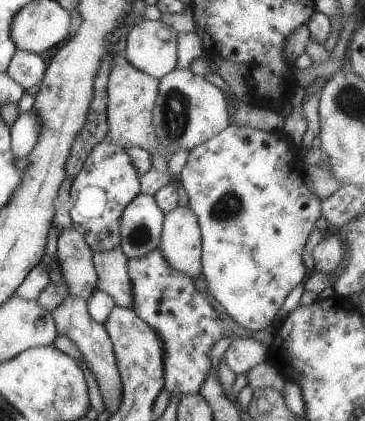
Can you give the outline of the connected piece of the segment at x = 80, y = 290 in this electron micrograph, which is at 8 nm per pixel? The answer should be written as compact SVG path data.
M73 228L62 231L56 239L56 259L62 281L72 296L86 301L97 289L96 271L92 264L92 249Z

